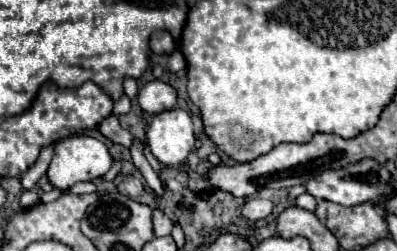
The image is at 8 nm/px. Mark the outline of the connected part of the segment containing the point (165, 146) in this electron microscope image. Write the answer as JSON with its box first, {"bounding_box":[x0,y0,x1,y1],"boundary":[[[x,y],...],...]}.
{"bounding_box":[146,108,196,166],"boundary":[[[174,108],[156,114],[146,130],[146,142],[160,164],[166,166],[182,164],[196,144],[188,112]]]}

